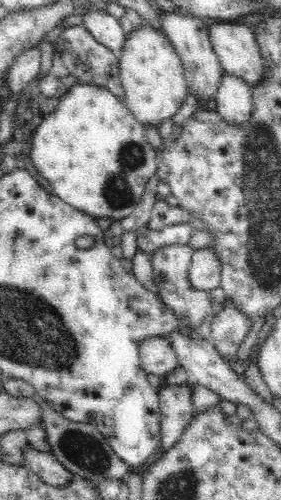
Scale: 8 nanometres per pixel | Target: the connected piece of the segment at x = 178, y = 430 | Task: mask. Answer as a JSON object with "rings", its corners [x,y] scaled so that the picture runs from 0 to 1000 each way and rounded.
{"rings":[[[687,768],[594,770],[562,780],[569,806],[573,898],[601,900],[651,870],[694,826],[676,786]]]}

